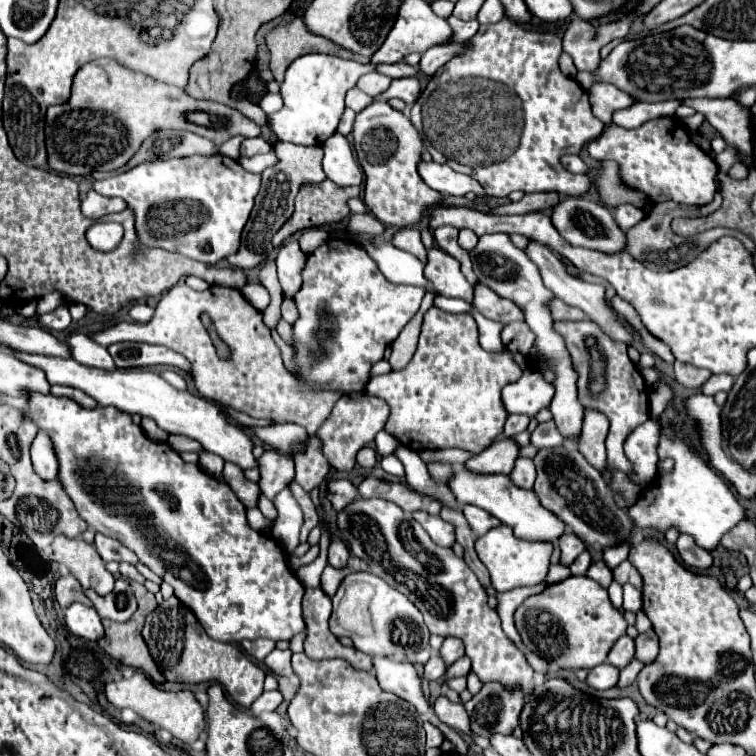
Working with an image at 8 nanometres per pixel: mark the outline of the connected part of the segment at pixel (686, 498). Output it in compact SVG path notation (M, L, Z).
M665 427L661 429L661 441L659 441L657 453L661 459L671 457L675 461L675 467L671 473L659 475L653 481L651 489L647 485L639 501L629 509L631 517L635 517L635 527L625 539L626 543L609 547L603 552L603 561L612 570L628 558L630 545L645 527L667 531L671 525L677 525L679 533L693 535L699 547L715 549L719 545L721 535L733 529L741 519L745 519L741 503L737 501L733 491L727 487L723 477L719 477L719 473L715 473L715 469L711 469L705 459L697 457L687 443L677 441L673 429L665 429Z

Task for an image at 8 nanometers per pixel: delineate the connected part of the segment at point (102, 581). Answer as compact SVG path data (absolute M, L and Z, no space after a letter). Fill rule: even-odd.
M55 537L49 557L51 561L67 565L71 575L81 583L83 589L93 589L99 595L111 593L115 583L113 575L105 569L105 563L95 551L95 547L85 543L81 537Z

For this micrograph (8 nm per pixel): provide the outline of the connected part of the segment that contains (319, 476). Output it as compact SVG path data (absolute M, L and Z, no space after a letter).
M311 435L307 441L307 451L301 455L292 455L292 457L295 462L295 471L297 471L295 481L305 491L311 491L325 479L329 465L327 465L327 459L323 455L319 455L319 439L317 437Z

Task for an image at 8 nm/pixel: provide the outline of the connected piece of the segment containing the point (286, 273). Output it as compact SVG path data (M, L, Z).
M287 241L279 247L275 263L277 263L277 273L279 273L279 283L283 287L285 297L293 297L299 291L299 269L303 269L303 261L307 255L299 249L297 241Z

